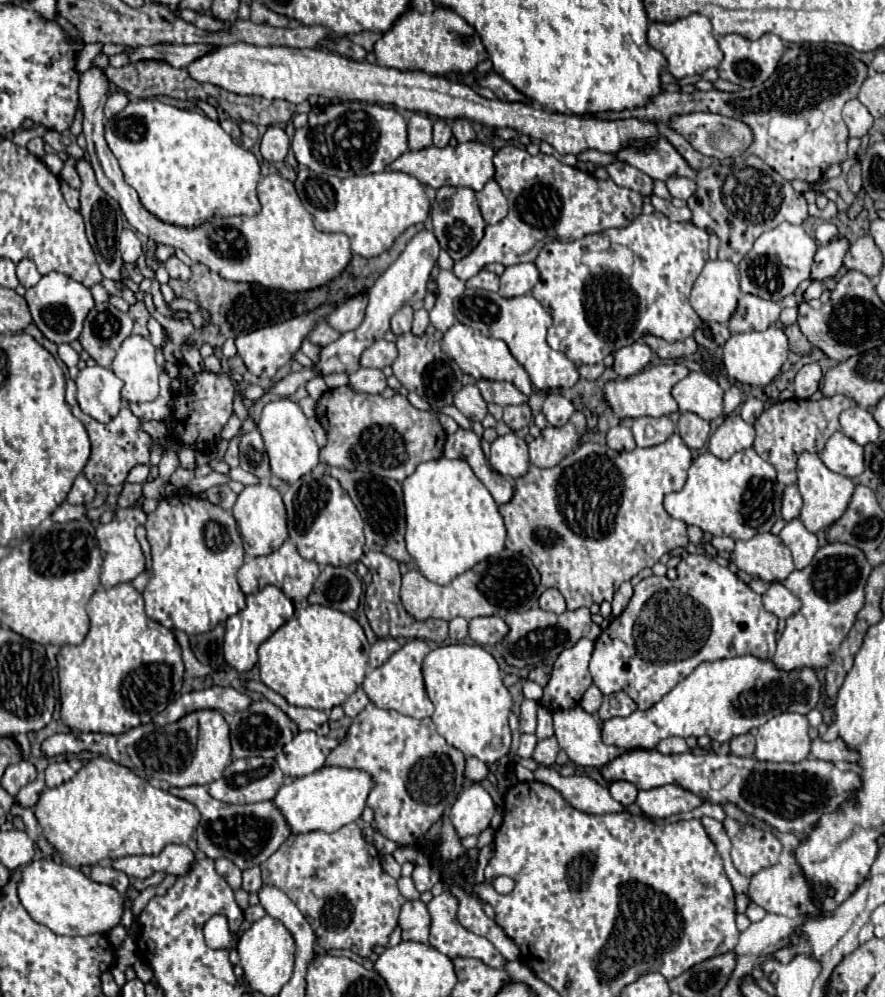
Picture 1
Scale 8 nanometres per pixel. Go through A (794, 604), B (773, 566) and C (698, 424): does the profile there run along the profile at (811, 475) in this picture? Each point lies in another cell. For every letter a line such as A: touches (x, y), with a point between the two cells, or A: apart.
A: apart
B: apart
C: apart

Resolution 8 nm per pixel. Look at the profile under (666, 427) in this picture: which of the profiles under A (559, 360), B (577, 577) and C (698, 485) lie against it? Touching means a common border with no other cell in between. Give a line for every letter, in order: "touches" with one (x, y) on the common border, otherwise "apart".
A: apart
B: touches (658, 443)
C: apart

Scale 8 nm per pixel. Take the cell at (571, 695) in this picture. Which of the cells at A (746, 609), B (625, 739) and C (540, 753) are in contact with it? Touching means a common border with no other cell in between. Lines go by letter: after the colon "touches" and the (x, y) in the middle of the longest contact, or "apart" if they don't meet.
A: touches (588, 664)
B: apart
C: apart

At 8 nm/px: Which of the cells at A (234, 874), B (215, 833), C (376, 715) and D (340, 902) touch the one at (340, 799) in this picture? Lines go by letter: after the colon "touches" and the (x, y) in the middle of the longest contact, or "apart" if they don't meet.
A: apart
B: touches (282, 816)
C: touches (357, 770)
D: touches (324, 831)

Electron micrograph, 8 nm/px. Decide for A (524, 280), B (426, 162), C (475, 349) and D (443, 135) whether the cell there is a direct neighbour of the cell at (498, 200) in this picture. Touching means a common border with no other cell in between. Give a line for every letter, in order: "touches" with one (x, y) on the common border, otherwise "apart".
A: apart
B: touches (485, 184)
C: apart
D: apart

